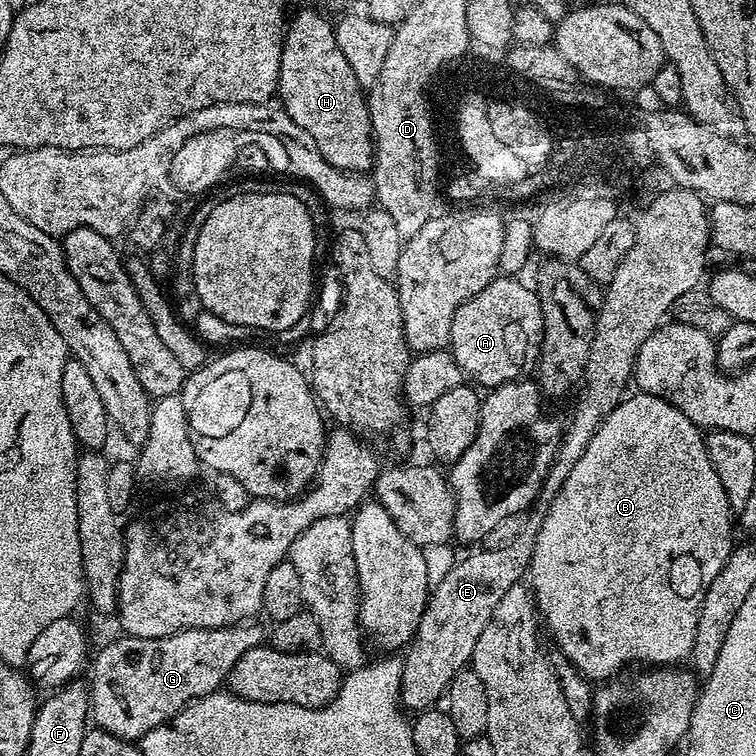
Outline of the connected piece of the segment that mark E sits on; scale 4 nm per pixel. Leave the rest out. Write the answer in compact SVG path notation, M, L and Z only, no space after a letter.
M532 516L528 532L519 529L518 534L502 546L481 547L480 552L470 553L465 560L457 559L446 578L431 589L418 630L412 635L412 642L403 653L405 656L402 656L404 669L400 675L400 702L409 713L433 707L436 699L447 693L453 678L469 667L474 646L478 646L478 638L482 630L486 630L486 622L490 622L498 602L502 602L502 594L506 594L510 586L521 583L531 569L536 549L532 543L532 532L541 530L540 516Z

